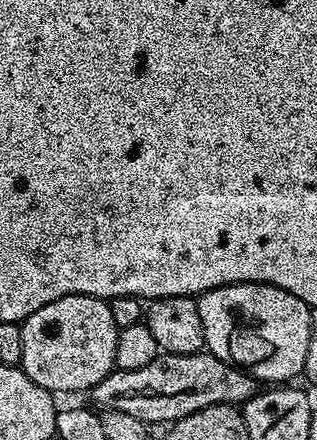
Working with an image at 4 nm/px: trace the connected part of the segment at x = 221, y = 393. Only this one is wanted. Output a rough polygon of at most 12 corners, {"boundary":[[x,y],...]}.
{"boundary":[[206,352],[160,353],[112,370],[96,407],[170,424],[257,393]]}

